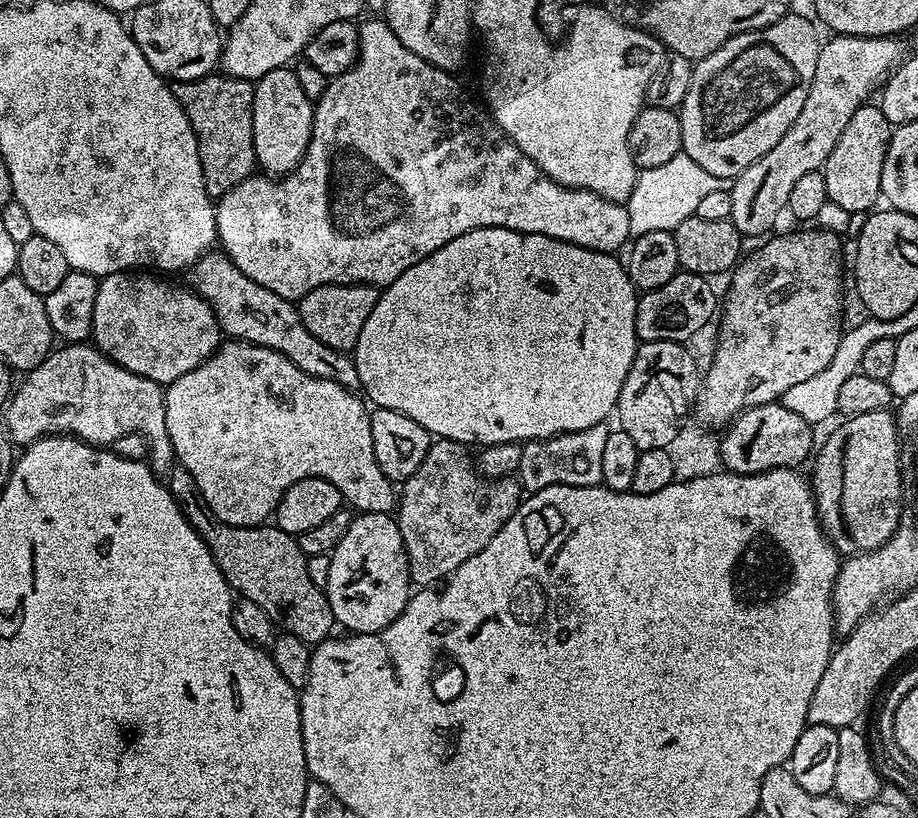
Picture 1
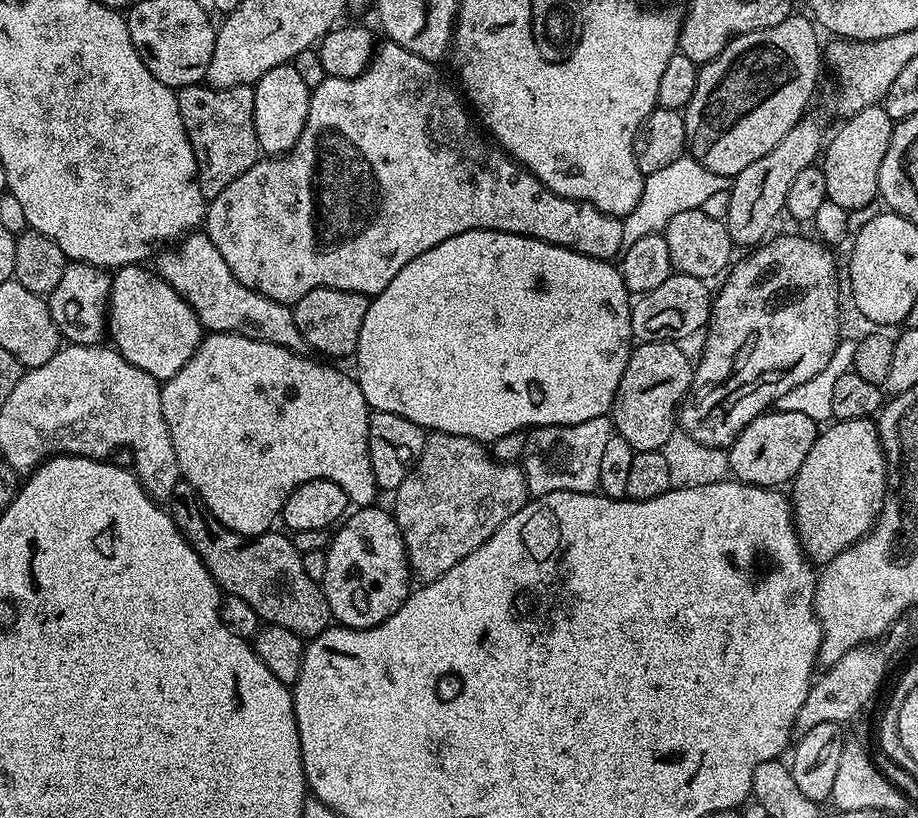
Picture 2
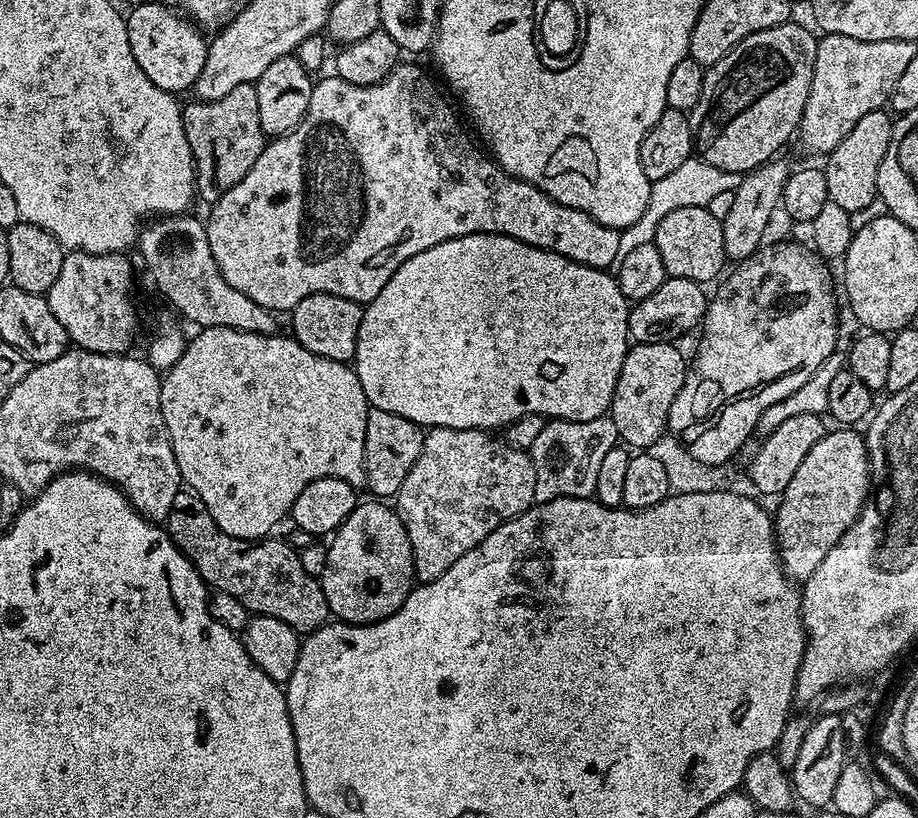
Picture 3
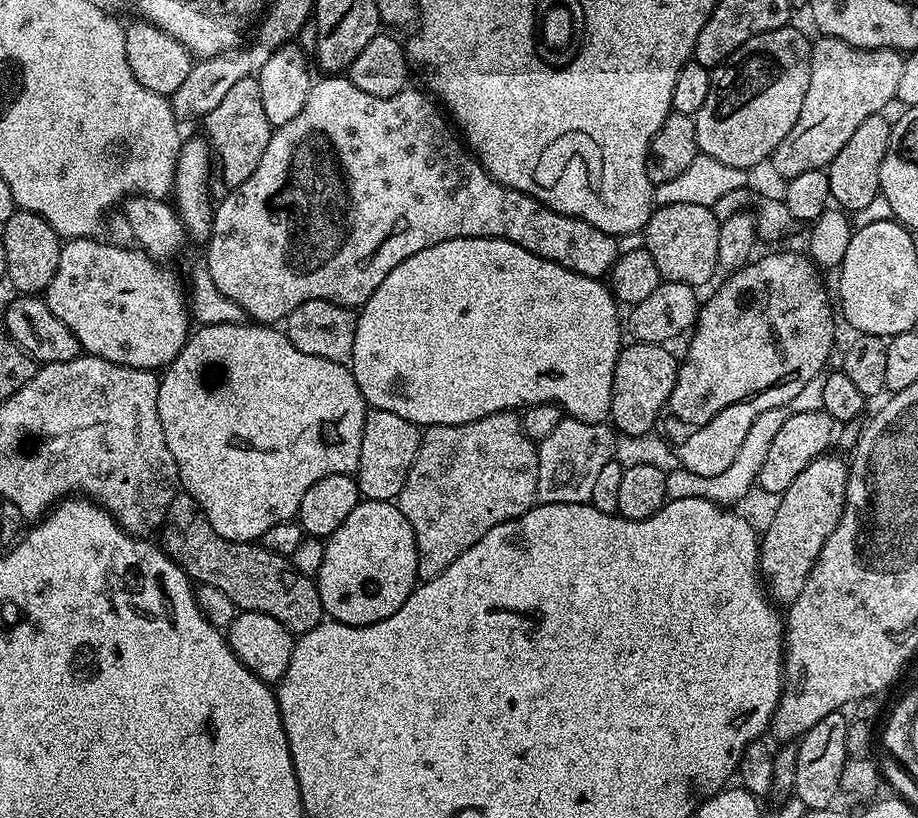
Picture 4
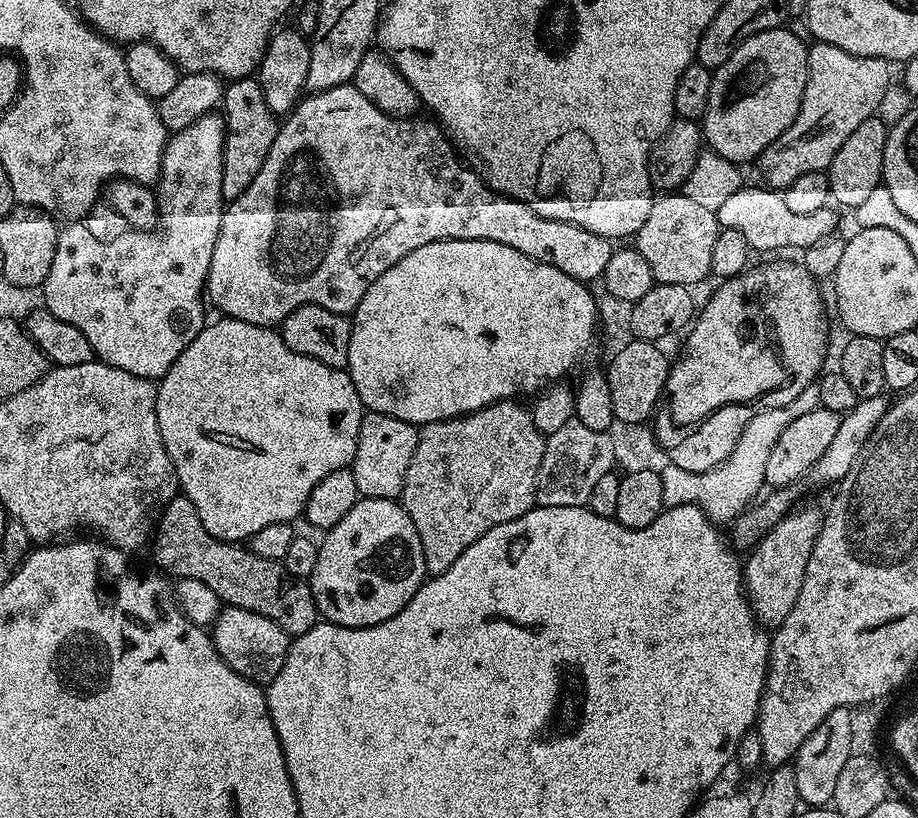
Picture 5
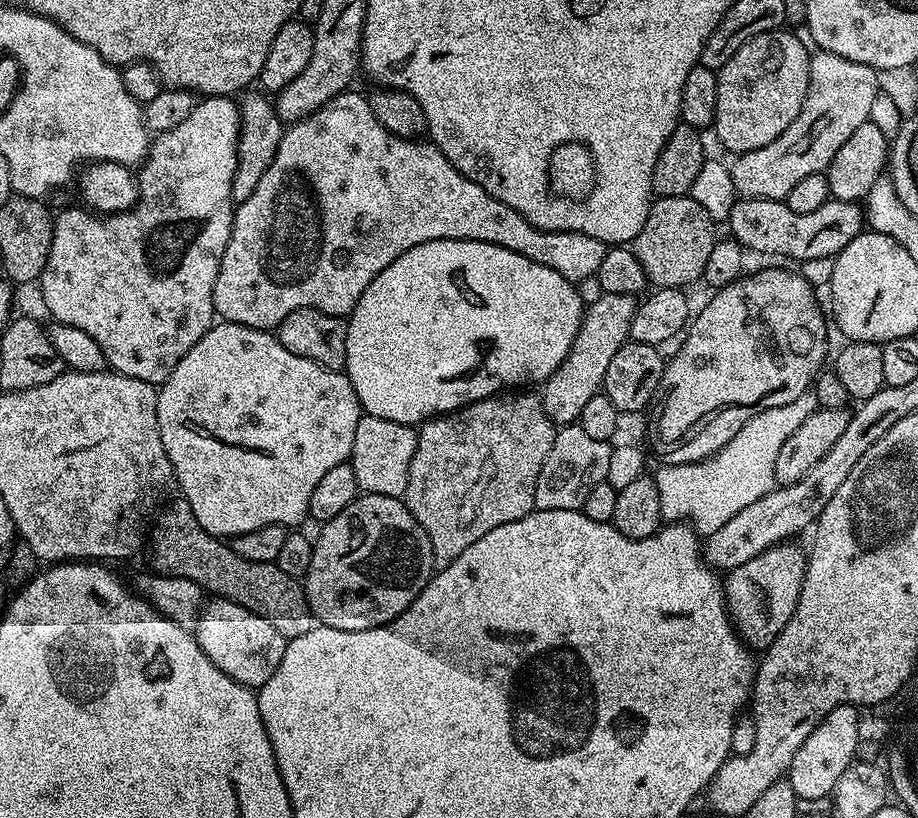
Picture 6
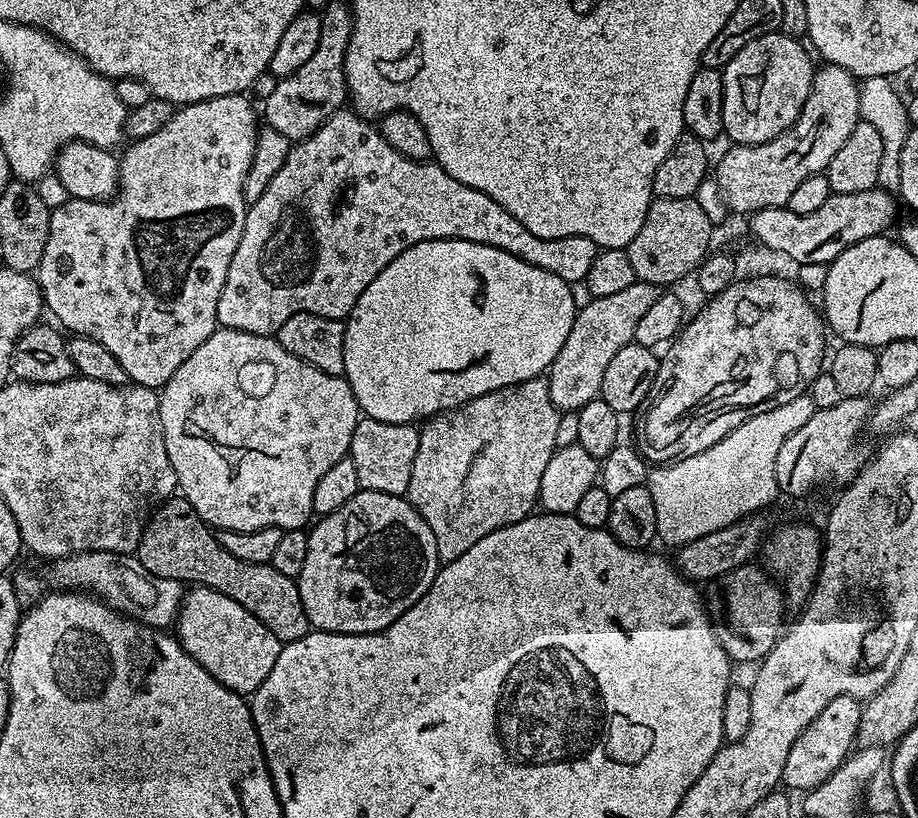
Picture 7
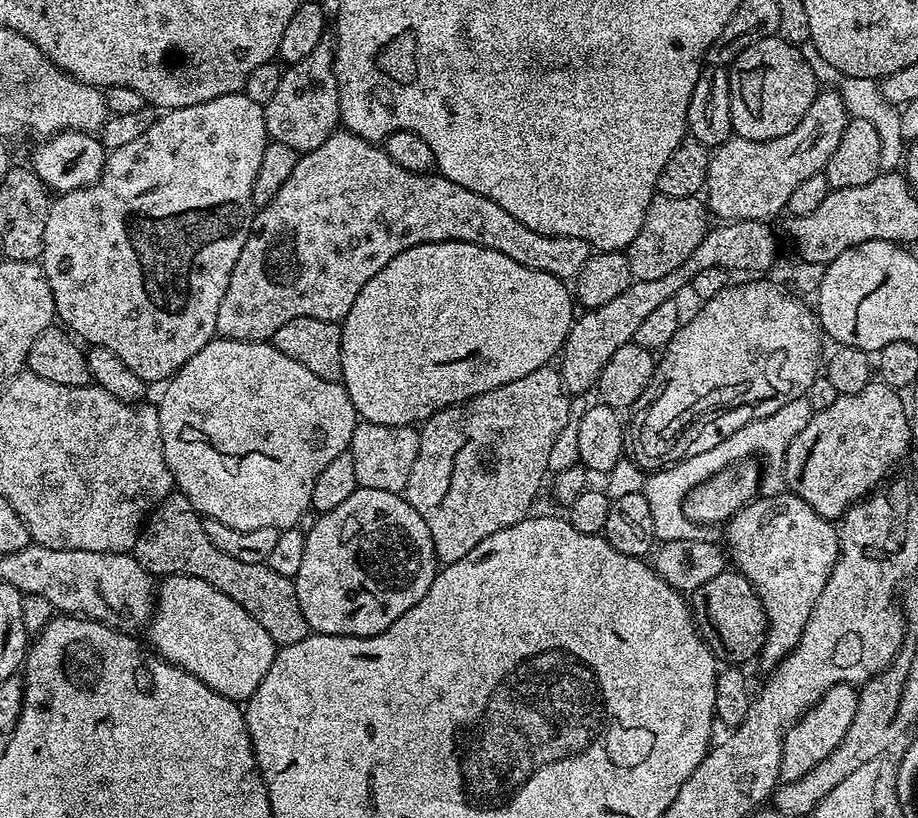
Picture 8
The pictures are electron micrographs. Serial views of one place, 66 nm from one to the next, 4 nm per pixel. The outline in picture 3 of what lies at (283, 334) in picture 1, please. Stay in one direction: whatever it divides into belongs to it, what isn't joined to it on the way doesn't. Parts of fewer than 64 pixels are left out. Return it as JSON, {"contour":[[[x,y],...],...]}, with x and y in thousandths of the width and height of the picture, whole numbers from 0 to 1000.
{"contour":[[[209,263],[170,267],[153,280],[153,313],[157,317],[167,345],[174,351],[175,359],[193,377],[191,380],[202,392],[205,390],[207,395],[214,396],[215,402],[258,401],[286,411],[297,410],[302,405],[302,383],[281,374],[281,369],[272,369],[268,359],[255,355],[255,350],[251,350],[246,340],[242,340],[237,323],[233,320],[233,311],[229,311],[223,270]]]}

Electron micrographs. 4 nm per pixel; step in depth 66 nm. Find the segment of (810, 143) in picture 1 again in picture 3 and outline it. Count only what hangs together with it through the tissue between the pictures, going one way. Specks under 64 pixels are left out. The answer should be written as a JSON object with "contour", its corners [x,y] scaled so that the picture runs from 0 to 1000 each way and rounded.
{"contour":[[[842,193],[829,205],[814,211],[797,236],[795,262],[791,262],[786,270],[786,301],[794,319],[805,320],[817,315],[833,297],[832,282],[836,281],[841,263],[851,253],[854,225],[858,221],[859,209],[859,202],[854,202],[850,193]]]}

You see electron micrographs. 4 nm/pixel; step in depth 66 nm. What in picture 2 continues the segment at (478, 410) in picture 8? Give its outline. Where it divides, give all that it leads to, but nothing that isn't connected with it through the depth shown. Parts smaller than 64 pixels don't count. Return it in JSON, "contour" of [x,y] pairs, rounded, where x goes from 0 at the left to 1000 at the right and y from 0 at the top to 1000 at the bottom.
{"contour":[[[471,528],[462,539],[462,549],[449,578],[440,586],[438,594],[429,599],[431,642],[440,659],[444,674],[444,692],[454,710],[465,711],[481,707],[490,692],[499,692],[508,677],[521,672],[569,619],[574,616],[577,605],[571,575],[565,566],[548,567],[538,561],[535,551],[524,539],[507,533],[496,533],[485,528]]]}

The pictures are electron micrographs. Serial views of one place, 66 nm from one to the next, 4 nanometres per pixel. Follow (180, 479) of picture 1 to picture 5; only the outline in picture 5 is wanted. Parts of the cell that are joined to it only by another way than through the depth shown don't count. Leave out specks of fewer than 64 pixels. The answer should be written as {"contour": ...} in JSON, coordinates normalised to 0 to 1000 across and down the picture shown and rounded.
{"contour":[[[199,604],[192,605],[180,619],[179,627],[170,637],[168,654],[163,660],[164,670],[166,685],[175,694],[171,694],[175,700],[198,709],[212,707],[215,711],[229,716],[229,721],[233,721],[233,726],[237,726],[241,740],[285,751],[285,756],[294,756],[294,760],[307,765],[307,770],[314,774],[315,779],[328,778],[330,773],[338,770],[346,762],[342,726],[336,709],[320,707],[320,702],[316,702],[316,697],[312,697],[304,685],[281,682],[281,677],[277,677],[275,671],[269,667],[233,658],[233,653],[229,653],[229,648],[224,648],[224,643],[220,643],[220,633],[216,633],[216,623],[211,623],[211,614],[207,614],[207,609],[203,609]]]}

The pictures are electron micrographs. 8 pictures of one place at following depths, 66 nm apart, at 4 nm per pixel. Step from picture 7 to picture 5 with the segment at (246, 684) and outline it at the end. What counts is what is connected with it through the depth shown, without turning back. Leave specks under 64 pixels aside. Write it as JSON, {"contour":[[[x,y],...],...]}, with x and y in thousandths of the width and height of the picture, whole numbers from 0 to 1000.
{"contour":[[[241,742],[240,754],[230,764],[229,776],[237,800],[256,819],[260,826],[278,831],[280,836],[291,837],[293,831],[307,819],[309,806],[314,798],[316,779],[294,756],[285,756],[285,751],[277,751],[263,743]]]}

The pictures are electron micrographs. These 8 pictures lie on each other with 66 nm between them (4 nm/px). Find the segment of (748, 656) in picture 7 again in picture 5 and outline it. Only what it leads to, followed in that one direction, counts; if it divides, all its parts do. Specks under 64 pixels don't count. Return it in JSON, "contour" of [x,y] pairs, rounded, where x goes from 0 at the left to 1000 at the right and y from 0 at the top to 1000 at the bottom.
{"contour":[[[871,621],[854,631],[828,659],[827,665],[818,671],[816,685],[808,689],[808,708],[815,737],[819,741],[819,749],[833,769],[844,770],[852,760],[856,760],[856,751],[865,746],[865,736],[869,736],[869,725],[874,721],[874,707],[878,707],[878,687],[882,687],[882,677],[887,672],[887,663],[893,652],[895,639],[894,622]]]}

